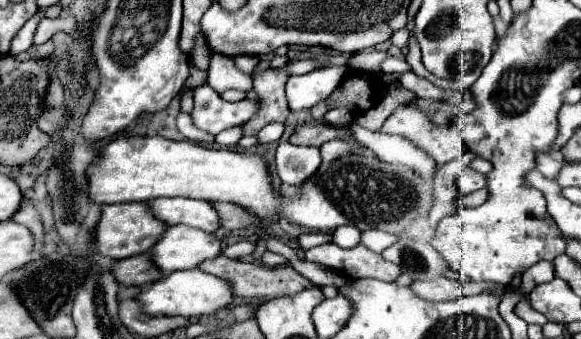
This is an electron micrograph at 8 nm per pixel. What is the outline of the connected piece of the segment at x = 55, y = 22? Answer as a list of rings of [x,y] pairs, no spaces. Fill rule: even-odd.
[[[45,18],[37,27],[33,44],[36,46],[44,44],[59,31],[67,32],[67,34],[69,34],[69,32],[73,32],[73,26],[75,26],[75,20],[73,20],[73,18]]]

